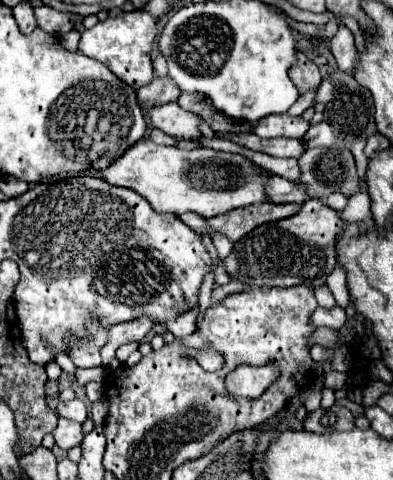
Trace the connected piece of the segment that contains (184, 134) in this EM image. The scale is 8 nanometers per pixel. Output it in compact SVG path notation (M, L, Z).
M176 102L152 108L150 118L152 118L154 128L162 130L164 134L168 134L176 140L198 142L202 138L202 132L200 132L202 118L198 114L182 110Z

